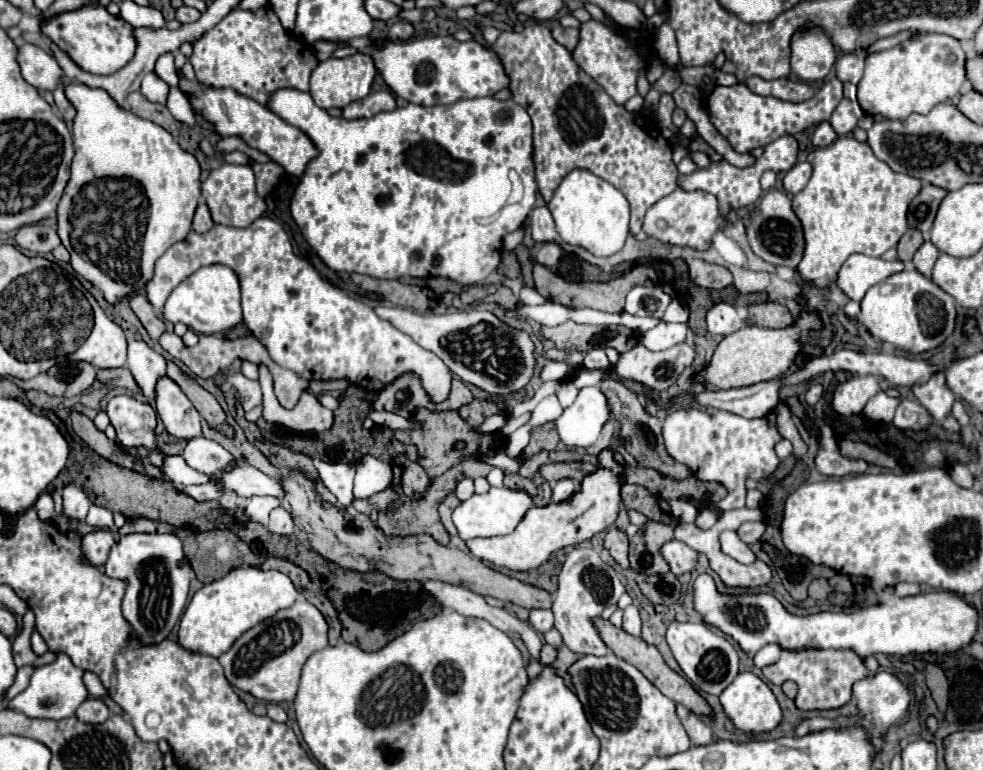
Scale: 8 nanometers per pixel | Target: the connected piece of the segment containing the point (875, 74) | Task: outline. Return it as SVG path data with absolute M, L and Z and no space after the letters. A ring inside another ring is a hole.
M914 35L904 43L866 57L866 71L858 83L858 103L870 115L906 119L912 113L926 115L934 105L960 93L966 81L966 51L950 35Z

